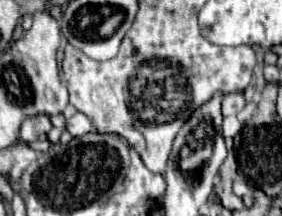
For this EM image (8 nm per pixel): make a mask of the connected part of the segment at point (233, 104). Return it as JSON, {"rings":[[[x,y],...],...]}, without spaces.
{"rings":[[[226,94],[222,98],[222,114],[224,116],[234,116],[244,108],[244,104],[246,104],[246,100],[244,100],[242,94]]]}

